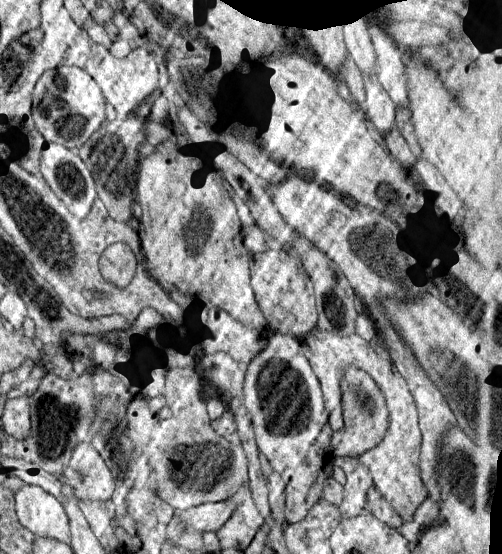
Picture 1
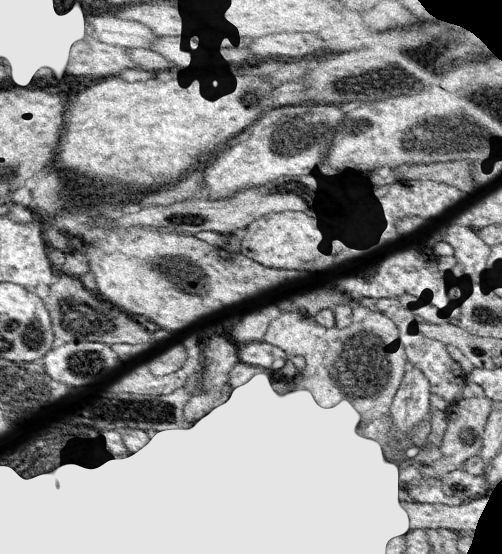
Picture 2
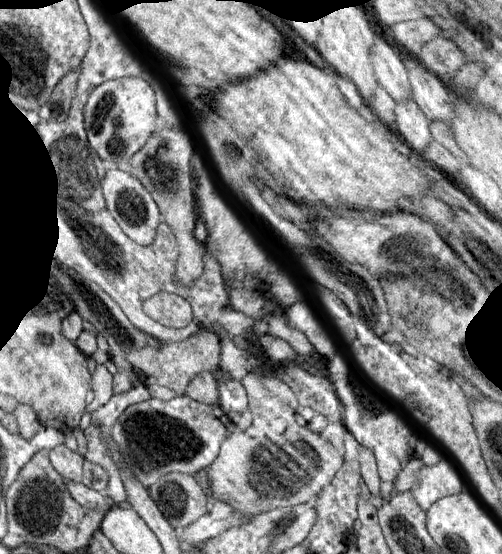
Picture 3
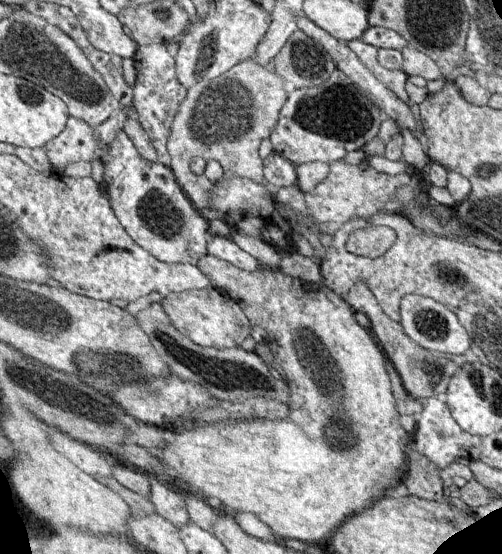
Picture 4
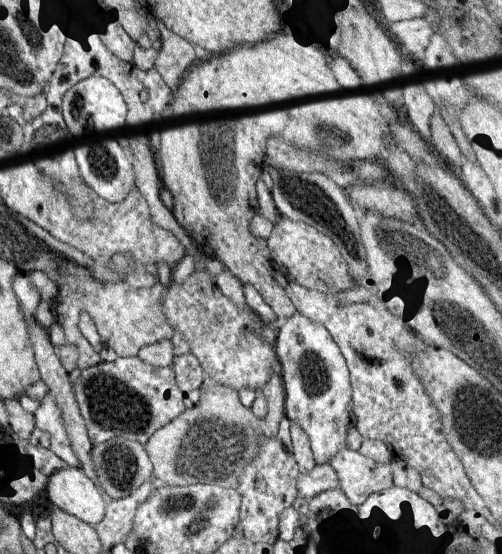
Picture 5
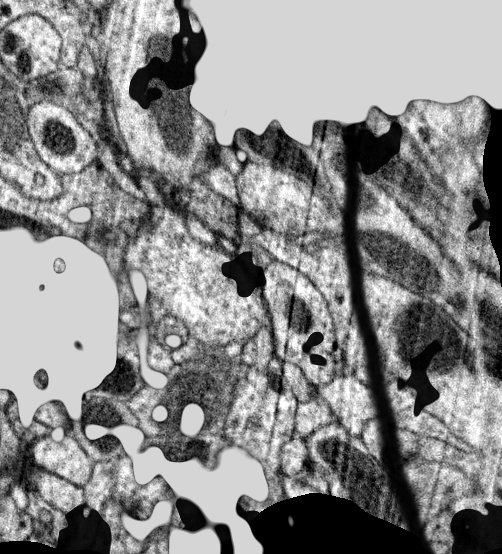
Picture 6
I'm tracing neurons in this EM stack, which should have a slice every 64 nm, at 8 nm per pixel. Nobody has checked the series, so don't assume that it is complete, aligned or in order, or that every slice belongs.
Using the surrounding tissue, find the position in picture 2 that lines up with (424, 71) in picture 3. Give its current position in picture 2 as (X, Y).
(156, 8)

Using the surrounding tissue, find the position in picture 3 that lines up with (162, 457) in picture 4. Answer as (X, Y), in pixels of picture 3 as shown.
(409, 178)

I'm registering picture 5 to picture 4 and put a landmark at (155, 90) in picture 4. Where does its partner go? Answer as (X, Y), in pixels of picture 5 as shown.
(273, 497)

